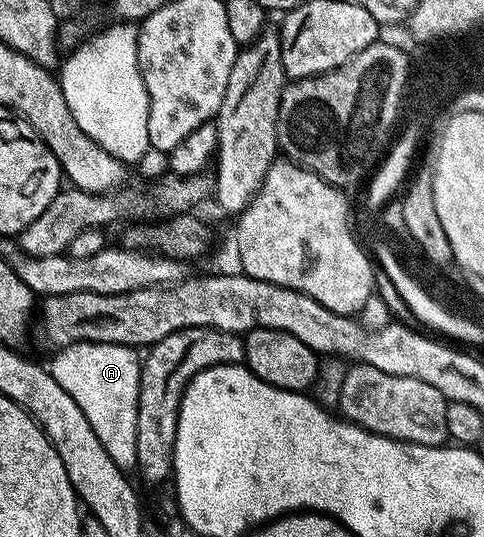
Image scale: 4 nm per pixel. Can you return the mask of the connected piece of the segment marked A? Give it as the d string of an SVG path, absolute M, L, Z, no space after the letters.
M70 343L60 348L49 370L61 389L80 405L82 413L93 425L97 439L114 463L124 471L136 468L137 401L140 369L138 350L120 343Z

